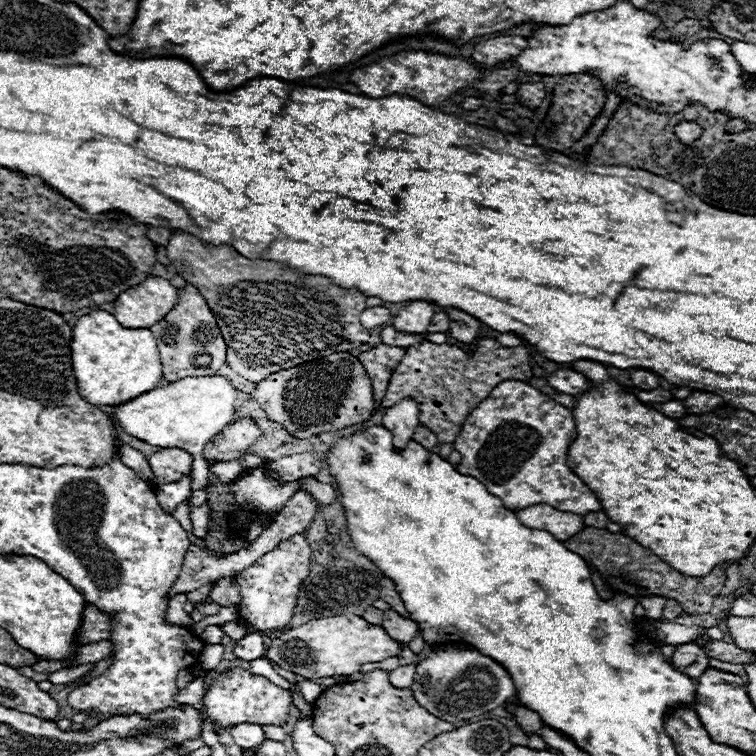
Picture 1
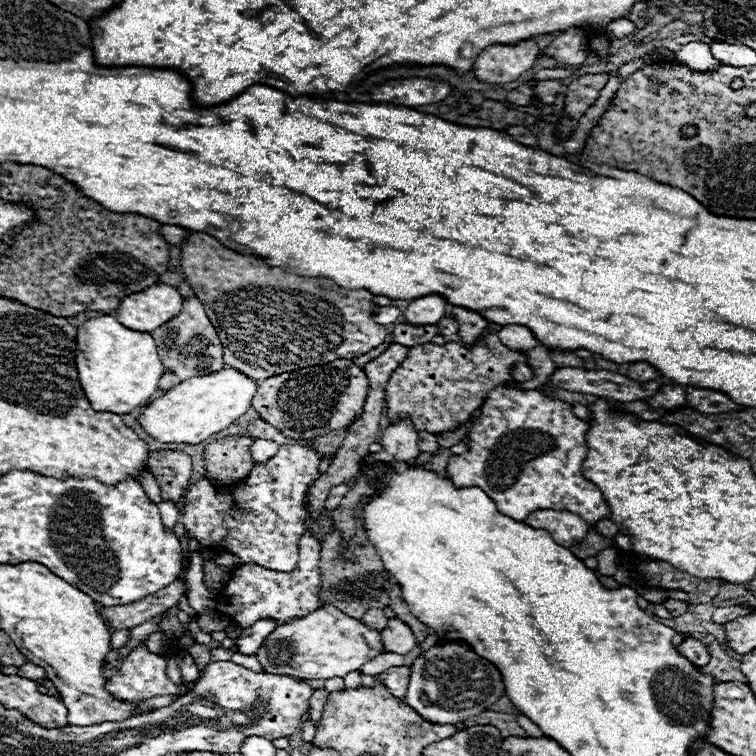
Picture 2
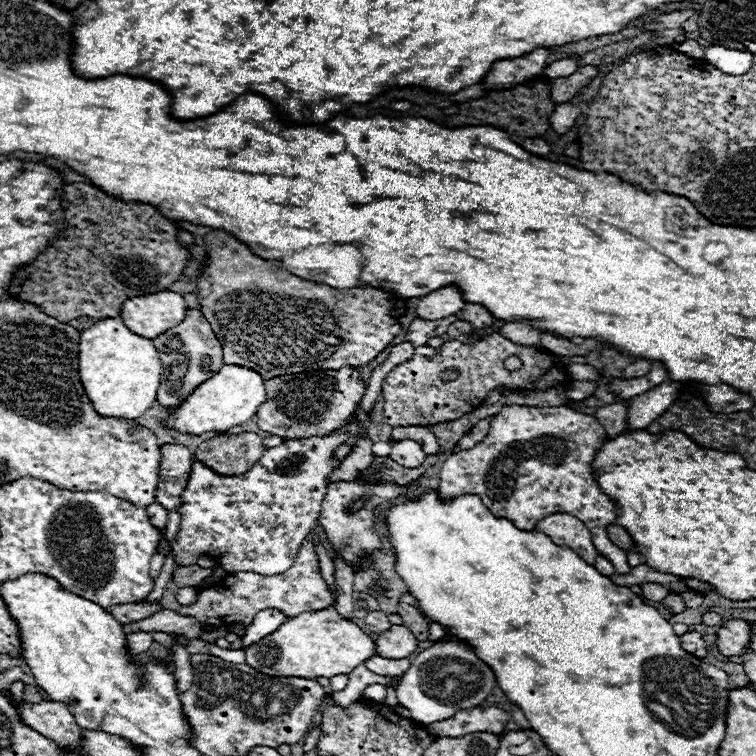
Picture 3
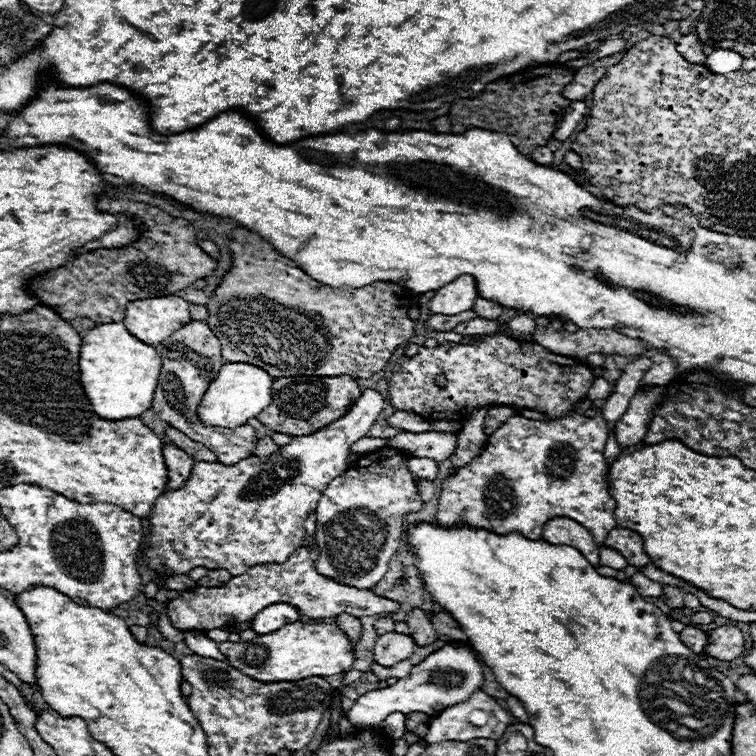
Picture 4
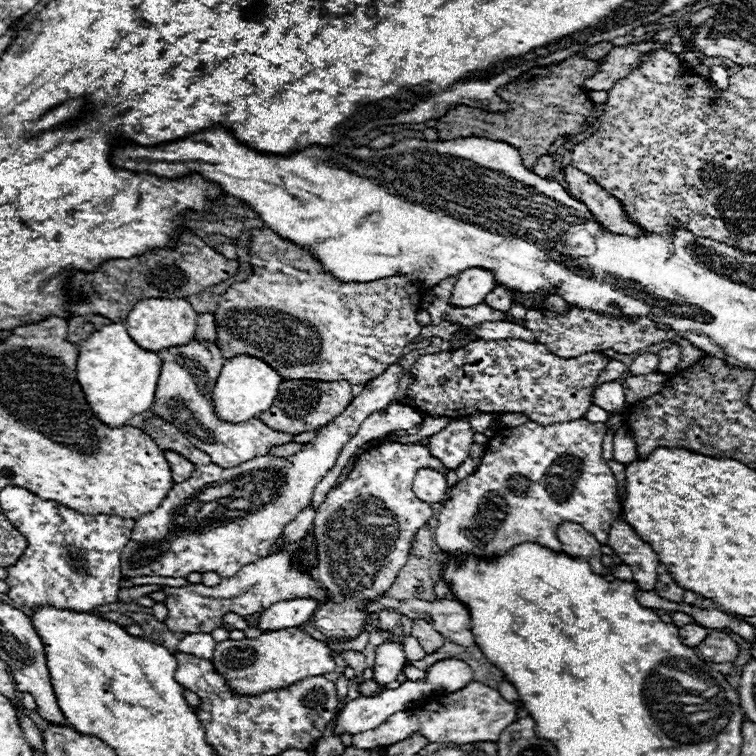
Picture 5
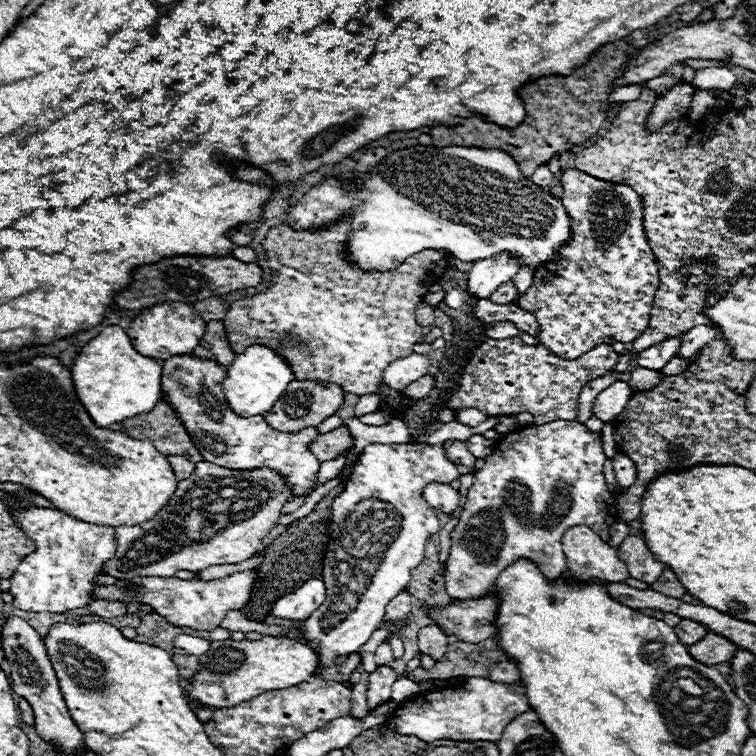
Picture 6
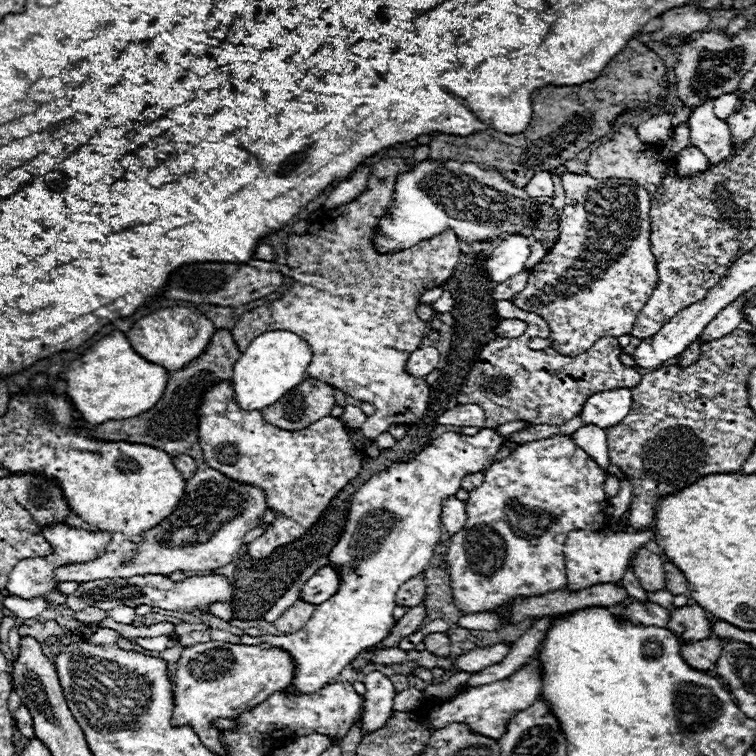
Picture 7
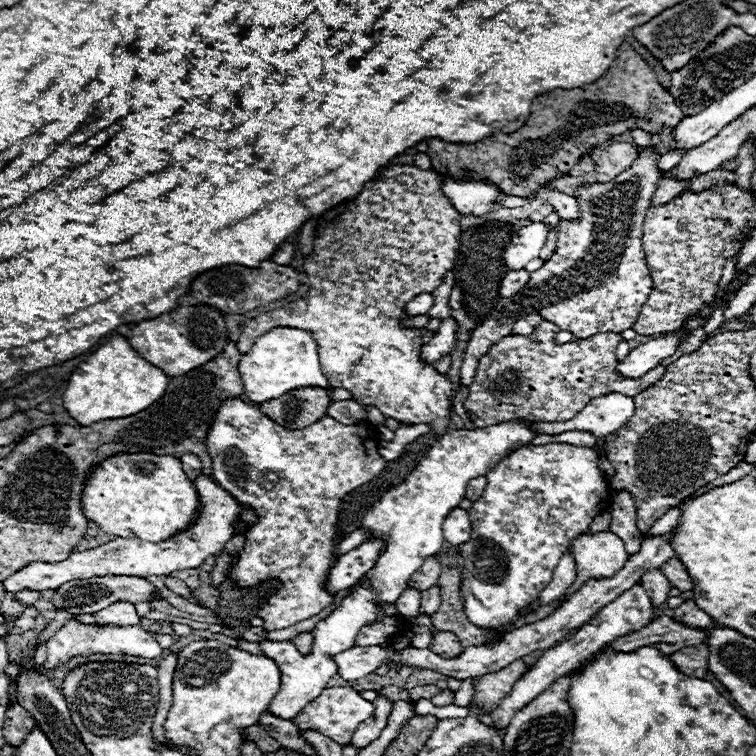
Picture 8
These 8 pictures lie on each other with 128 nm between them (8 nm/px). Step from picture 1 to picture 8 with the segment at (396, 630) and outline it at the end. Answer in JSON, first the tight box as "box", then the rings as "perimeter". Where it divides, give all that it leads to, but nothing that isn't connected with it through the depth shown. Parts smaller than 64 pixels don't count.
{"box":[350,694,392,750],"perimeter":[[[382,694],[372,702],[374,708],[376,708],[376,714],[372,718],[368,718],[364,724],[360,724],[360,728],[354,732],[350,744],[360,750],[360,748],[366,748],[368,744],[372,744],[380,732],[386,728],[386,722],[388,722],[388,712],[392,708],[392,702],[388,702]]]}

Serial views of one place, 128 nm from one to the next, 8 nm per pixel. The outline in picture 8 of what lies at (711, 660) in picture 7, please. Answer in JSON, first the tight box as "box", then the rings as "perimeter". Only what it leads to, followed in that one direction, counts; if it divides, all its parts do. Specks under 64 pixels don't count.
{"box":[670,644,708,678],"perimeter":[[[706,644],[682,648],[680,652],[674,652],[670,658],[672,658],[672,664],[676,664],[678,670],[682,670],[686,676],[704,678],[704,674],[708,672],[708,646]]]}

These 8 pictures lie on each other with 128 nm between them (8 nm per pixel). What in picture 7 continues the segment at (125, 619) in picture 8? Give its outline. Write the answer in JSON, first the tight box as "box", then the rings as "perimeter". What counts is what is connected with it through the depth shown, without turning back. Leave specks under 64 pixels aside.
{"box":[106,606,136,624],"perimeter":[[[116,606],[116,608],[108,610],[106,616],[112,618],[114,622],[118,622],[118,624],[132,624],[134,618],[136,618],[136,612],[130,606]]]}

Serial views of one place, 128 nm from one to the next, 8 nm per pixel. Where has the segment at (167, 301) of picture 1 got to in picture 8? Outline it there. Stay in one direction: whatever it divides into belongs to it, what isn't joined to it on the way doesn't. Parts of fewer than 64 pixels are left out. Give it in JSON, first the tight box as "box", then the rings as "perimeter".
{"box":[126,306,228,376],"perimeter":[[[178,306],[154,320],[142,320],[136,326],[132,326],[130,334],[126,336],[130,346],[150,364],[160,368],[166,376],[184,376],[184,372],[190,372],[198,368],[200,364],[206,364],[208,360],[220,356],[224,352],[224,344],[228,344],[228,328],[224,322],[224,314],[218,308],[212,306]]]}

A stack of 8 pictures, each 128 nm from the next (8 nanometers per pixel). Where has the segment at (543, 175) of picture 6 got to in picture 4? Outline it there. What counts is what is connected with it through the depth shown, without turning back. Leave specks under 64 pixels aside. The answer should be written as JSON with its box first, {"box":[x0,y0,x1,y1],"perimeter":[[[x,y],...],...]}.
{"box":[530,146,554,166],"perimeter":[[[538,146],[534,152],[532,152],[532,156],[530,156],[536,164],[540,164],[540,166],[552,166],[552,160],[554,160],[554,152],[552,150],[548,150],[546,146]]]}

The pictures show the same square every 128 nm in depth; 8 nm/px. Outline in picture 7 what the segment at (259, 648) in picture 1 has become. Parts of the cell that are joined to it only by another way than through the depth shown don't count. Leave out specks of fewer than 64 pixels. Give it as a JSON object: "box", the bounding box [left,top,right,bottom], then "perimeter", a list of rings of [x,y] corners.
{"box":[300,566,340,604],"perimeter":[[[326,566],[326,568],[318,570],[304,584],[300,598],[304,598],[306,602],[312,602],[312,604],[320,604],[320,602],[328,600],[330,596],[334,596],[338,586],[340,586],[340,572],[334,566]]]}

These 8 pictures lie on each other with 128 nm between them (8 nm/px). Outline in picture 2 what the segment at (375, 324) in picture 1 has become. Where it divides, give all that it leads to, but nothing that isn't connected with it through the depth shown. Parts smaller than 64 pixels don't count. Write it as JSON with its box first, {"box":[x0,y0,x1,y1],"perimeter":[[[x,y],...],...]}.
{"box":[374,306,402,324],"perimeter":[[[382,306],[376,310],[374,320],[380,324],[394,324],[400,320],[400,316],[402,316],[402,312],[396,306]]]}

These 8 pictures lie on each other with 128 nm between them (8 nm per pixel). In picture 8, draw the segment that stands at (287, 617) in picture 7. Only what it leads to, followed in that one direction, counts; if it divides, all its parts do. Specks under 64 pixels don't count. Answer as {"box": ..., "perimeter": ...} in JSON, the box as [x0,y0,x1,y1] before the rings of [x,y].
{"box":[206,398,386,632],"perimeter":[[[232,398],[226,400],[216,412],[208,430],[206,448],[212,456],[214,480],[242,506],[250,508],[258,516],[258,522],[244,534],[246,544],[230,568],[230,580],[238,588],[256,588],[266,580],[278,582],[278,590],[270,594],[264,604],[260,604],[260,612],[256,614],[264,620],[264,630],[270,632],[290,628],[330,606],[334,596],[324,590],[324,582],[332,564],[338,560],[336,546],[340,544],[338,532],[342,498],[358,486],[370,482],[386,468],[386,460],[378,452],[380,436],[376,428],[368,426],[366,422],[346,426],[330,416],[324,416],[308,428],[290,430],[272,422],[258,410],[258,406],[246,404],[240,398]]]}

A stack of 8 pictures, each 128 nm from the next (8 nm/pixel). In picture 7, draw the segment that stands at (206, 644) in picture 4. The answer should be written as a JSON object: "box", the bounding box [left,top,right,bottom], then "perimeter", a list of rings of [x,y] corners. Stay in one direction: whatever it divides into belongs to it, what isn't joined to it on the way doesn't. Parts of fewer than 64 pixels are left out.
{"box":[132,636,170,652],"perimeter":[[[156,636],[156,638],[132,638],[138,646],[142,646],[148,652],[162,652],[166,650],[166,644],[170,636]]]}

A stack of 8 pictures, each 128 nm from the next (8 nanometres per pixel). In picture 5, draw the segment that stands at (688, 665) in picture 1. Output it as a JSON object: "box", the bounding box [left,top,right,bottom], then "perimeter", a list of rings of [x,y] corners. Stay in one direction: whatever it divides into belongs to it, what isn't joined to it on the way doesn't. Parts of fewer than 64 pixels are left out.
{"box":[680,624,708,648],"perimeter":[[[688,624],[688,626],[680,628],[680,640],[690,648],[698,646],[700,640],[704,640],[706,636],[708,636],[708,628],[698,626],[698,624]]]}

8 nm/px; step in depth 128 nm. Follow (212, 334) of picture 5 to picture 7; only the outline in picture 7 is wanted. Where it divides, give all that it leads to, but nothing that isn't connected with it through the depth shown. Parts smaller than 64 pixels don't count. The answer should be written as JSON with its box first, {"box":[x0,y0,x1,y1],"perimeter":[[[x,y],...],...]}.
{"box":[92,330,240,464],"perimeter":[[[216,330],[212,336],[212,342],[208,344],[206,352],[190,362],[186,368],[172,372],[166,384],[166,392],[160,398],[160,404],[156,408],[150,408],[148,412],[128,418],[128,420],[110,420],[96,428],[92,428],[92,436],[96,440],[108,440],[108,442],[130,442],[130,444],[148,444],[152,448],[162,448],[170,456],[188,454],[198,464],[204,464],[204,454],[198,444],[198,404],[204,390],[210,386],[216,386],[218,382],[230,382],[232,380],[232,366],[238,360],[240,350],[234,344],[234,338],[228,330]]]}

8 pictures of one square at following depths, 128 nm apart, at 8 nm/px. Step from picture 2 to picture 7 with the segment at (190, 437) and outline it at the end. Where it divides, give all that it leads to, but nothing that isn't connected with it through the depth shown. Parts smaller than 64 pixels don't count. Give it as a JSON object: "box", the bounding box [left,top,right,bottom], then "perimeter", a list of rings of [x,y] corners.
{"box":[232,330,312,410],"perimeter":[[[274,330],[260,334],[256,340],[250,342],[250,346],[240,354],[240,358],[234,364],[232,388],[236,402],[244,410],[262,410],[278,402],[288,390],[292,390],[294,386],[304,382],[304,378],[308,378],[306,368],[310,360],[312,360],[310,346],[294,332]]]}

